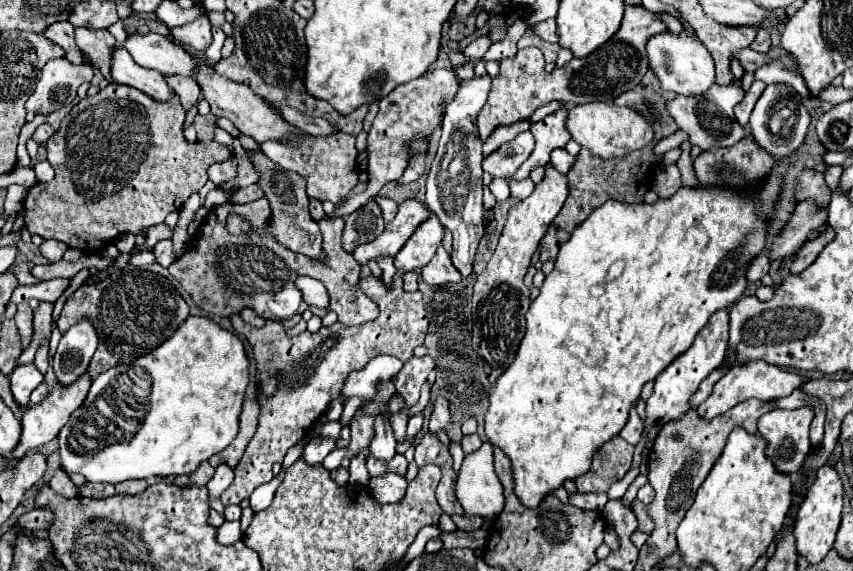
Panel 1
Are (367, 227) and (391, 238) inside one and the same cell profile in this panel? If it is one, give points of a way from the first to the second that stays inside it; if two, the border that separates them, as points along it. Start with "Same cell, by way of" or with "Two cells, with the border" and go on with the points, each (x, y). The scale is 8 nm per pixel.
Two cells, with the border (353, 254), (359, 246), (365, 245), (366, 243), (374, 242), (374, 239), (377, 239), (380, 235), (382, 235), (387, 224)

